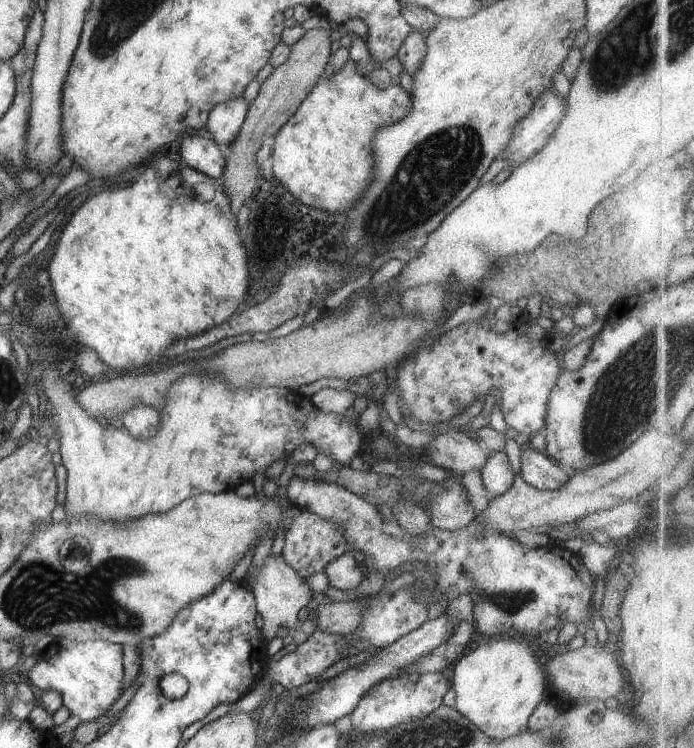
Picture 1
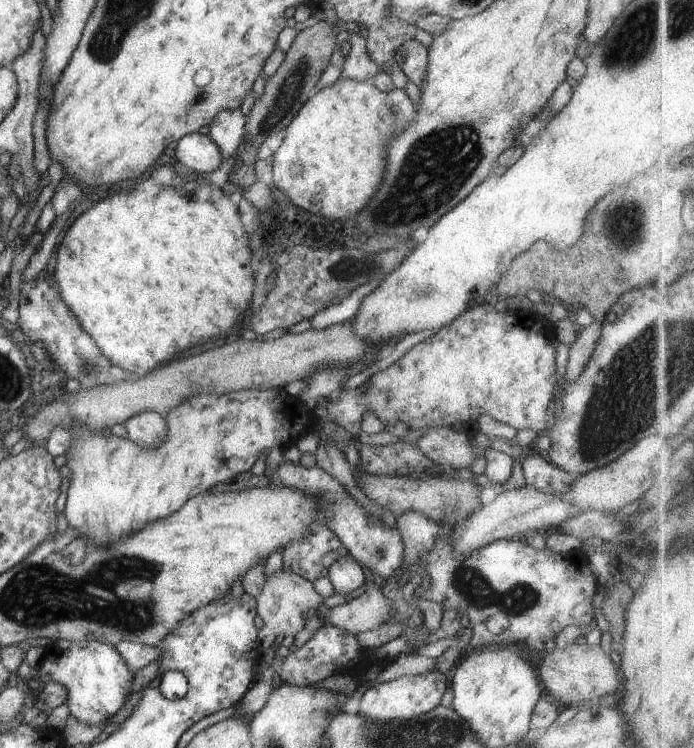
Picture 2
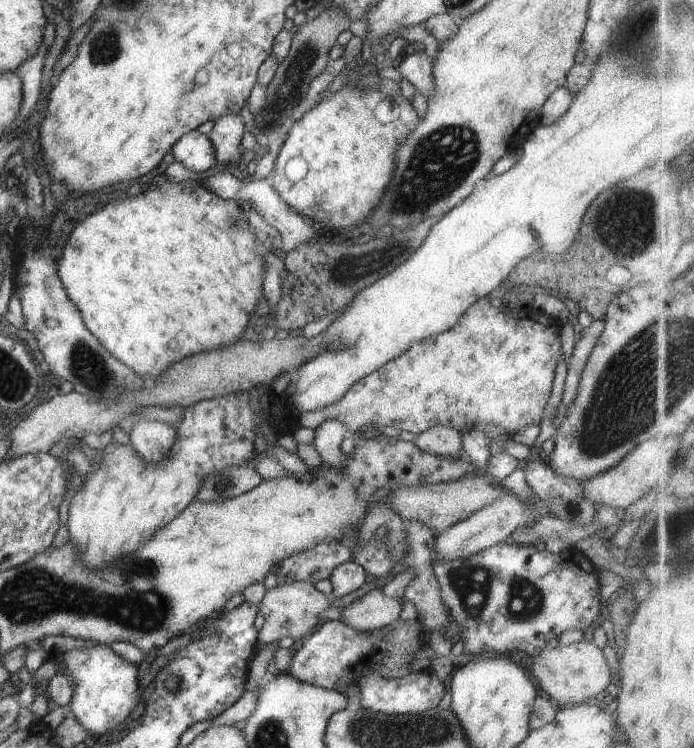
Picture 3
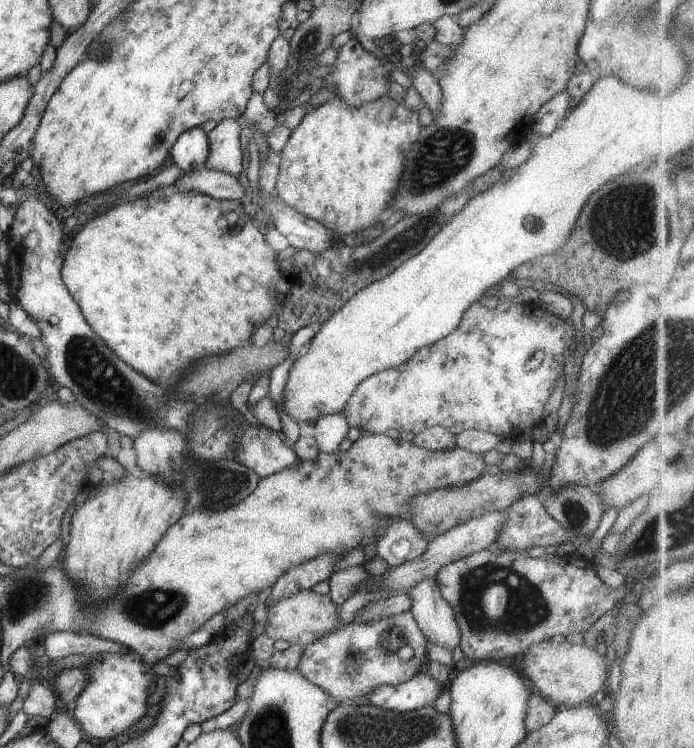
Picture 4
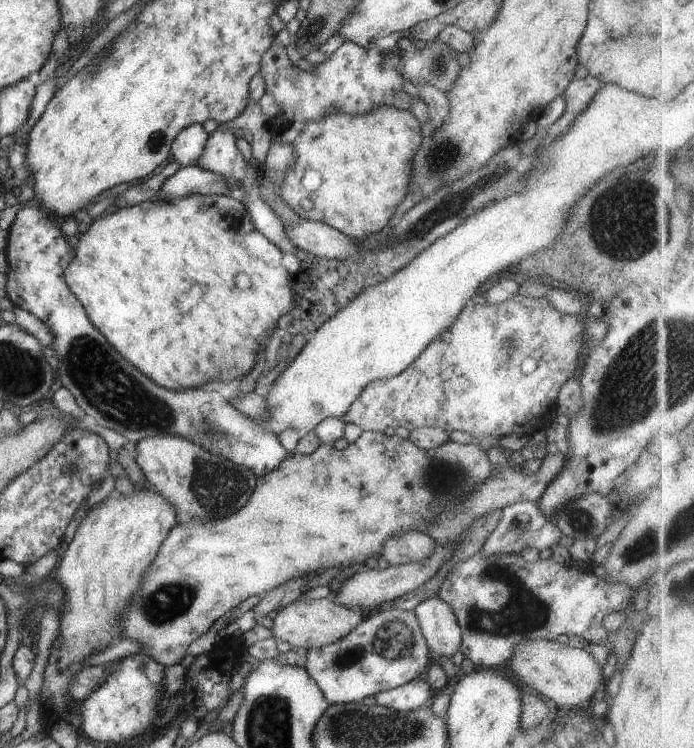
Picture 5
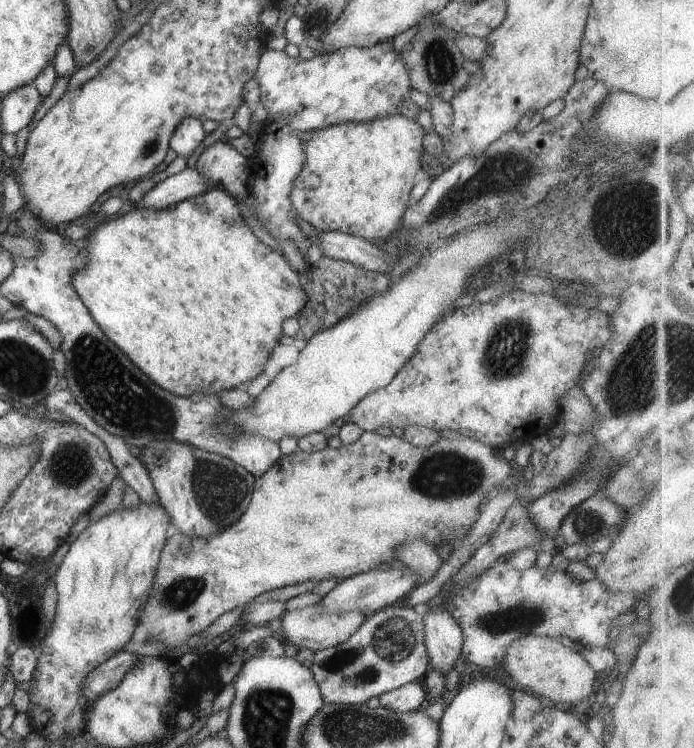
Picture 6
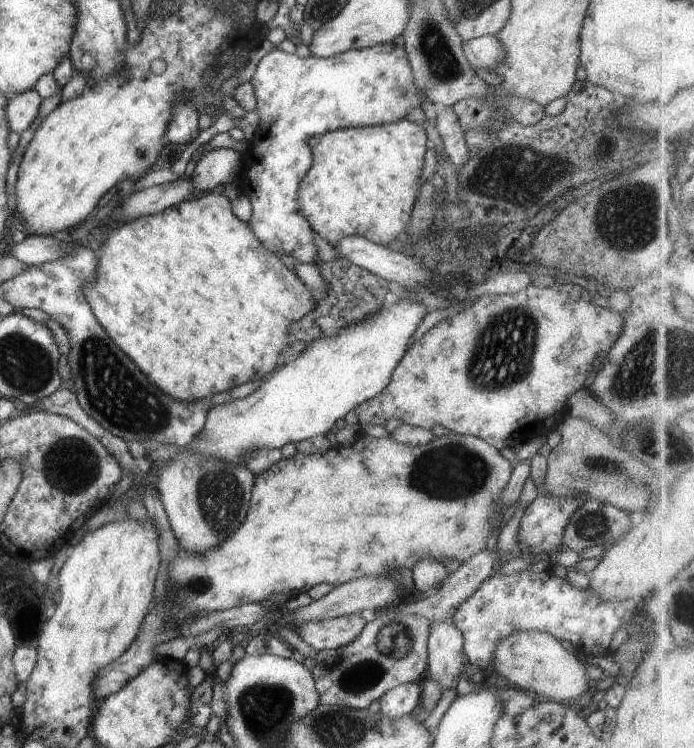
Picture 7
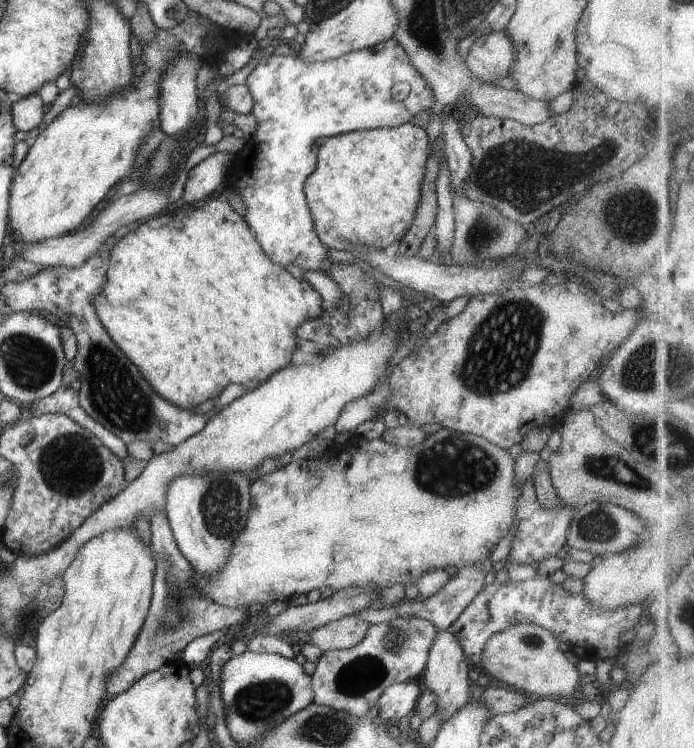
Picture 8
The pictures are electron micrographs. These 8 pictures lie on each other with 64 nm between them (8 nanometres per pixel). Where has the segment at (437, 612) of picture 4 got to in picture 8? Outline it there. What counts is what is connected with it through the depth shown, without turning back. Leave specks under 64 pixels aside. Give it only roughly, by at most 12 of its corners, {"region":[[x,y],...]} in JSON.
{"region":[[439,630],[424,668],[440,726],[472,700],[458,638]]}

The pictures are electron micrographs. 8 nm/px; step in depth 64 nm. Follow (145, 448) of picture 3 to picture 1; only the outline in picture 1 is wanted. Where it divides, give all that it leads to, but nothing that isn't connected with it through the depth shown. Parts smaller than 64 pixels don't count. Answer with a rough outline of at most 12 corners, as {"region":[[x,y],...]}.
{"region":[[136,403],[120,416],[124,429],[148,439],[157,429],[155,407]]}

